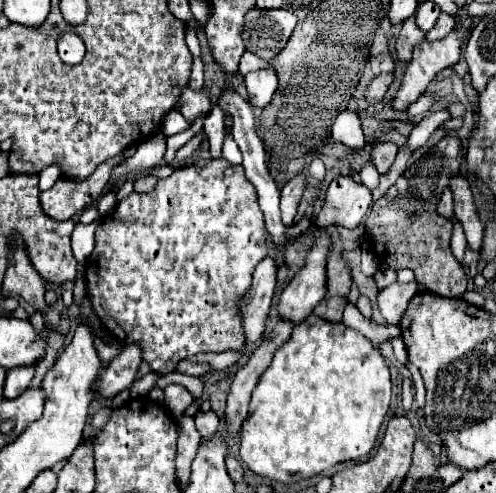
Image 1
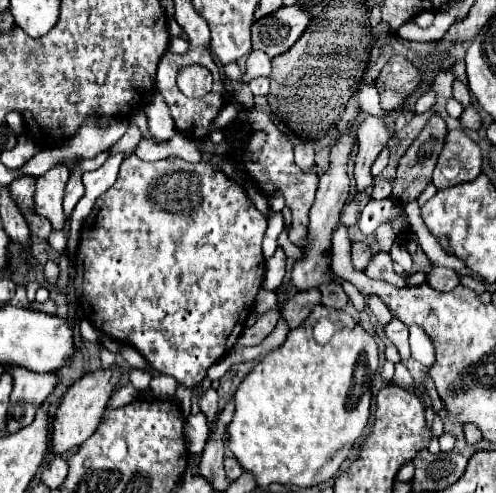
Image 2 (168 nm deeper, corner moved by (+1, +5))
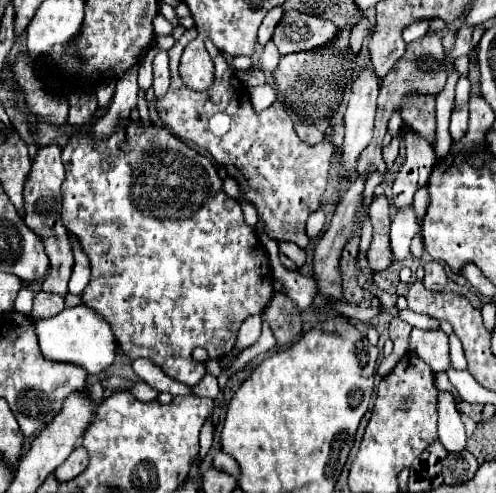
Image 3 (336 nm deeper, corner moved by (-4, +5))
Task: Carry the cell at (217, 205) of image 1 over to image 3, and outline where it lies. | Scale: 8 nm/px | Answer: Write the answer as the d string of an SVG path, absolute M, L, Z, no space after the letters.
M64 91L64 95L68 97L70 103L70 113L68 113L68 125L72 125L76 129L76 133L68 139L68 145L62 151L62 163L66 169L66 179L62 183L62 195L64 195L64 213L62 213L62 221L68 227L68 231L72 231L84 253L90 259L90 269L92 269L92 277L88 287L82 293L82 301L94 309L96 313L100 313L112 327L112 333L116 335L118 345L132 357L146 357L150 361L154 361L158 367L162 367L162 371L166 375L170 375L176 381L182 381L190 387L194 387L204 375L206 375L206 363L204 361L196 361L192 357L196 347L206 349L208 359L224 359L224 355L228 355L234 349L240 325L244 323L246 317L262 313L264 307L270 303L272 295L274 295L274 285L272 285L272 271L270 271L270 261L268 255L264 251L264 247L258 241L256 231L244 221L240 203L232 197L228 197L222 189L222 179L216 171L216 167L212 165L210 159L206 159L204 155L196 153L194 149L190 149L186 143L182 143L178 137L174 137L168 129L164 127L144 127L142 123L124 123L110 139L106 141L92 141L86 137L86 133L90 131L92 119L96 117L98 111L98 103L96 103L96 95L94 91Z

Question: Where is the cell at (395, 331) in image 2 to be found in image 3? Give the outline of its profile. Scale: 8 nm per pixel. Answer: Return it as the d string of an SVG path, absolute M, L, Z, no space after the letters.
M412 329L410 333L410 351L416 353L432 371L446 371L450 367L448 355L448 335L444 331L422 331Z

